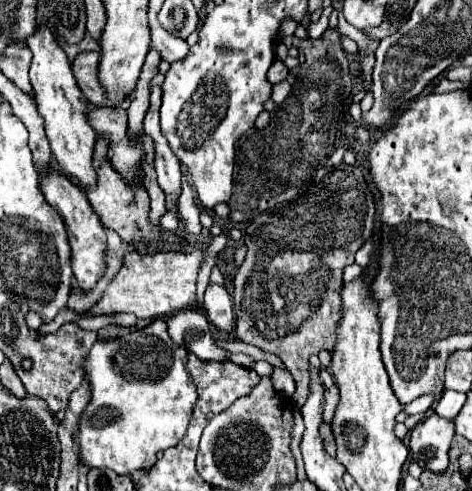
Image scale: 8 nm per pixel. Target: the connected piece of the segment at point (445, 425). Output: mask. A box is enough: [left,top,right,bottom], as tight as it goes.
[409,412,455,474]

